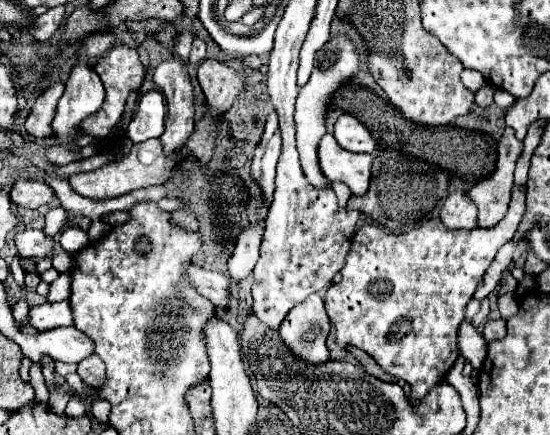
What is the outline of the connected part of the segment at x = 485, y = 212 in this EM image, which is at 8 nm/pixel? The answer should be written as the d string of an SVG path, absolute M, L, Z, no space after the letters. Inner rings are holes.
M505 127L497 147L497 169L491 177L475 183L467 193L467 197L471 199L471 203L475 203L479 211L479 227L493 227L505 217L511 199L513 171L521 151L523 143L515 139L511 127Z

